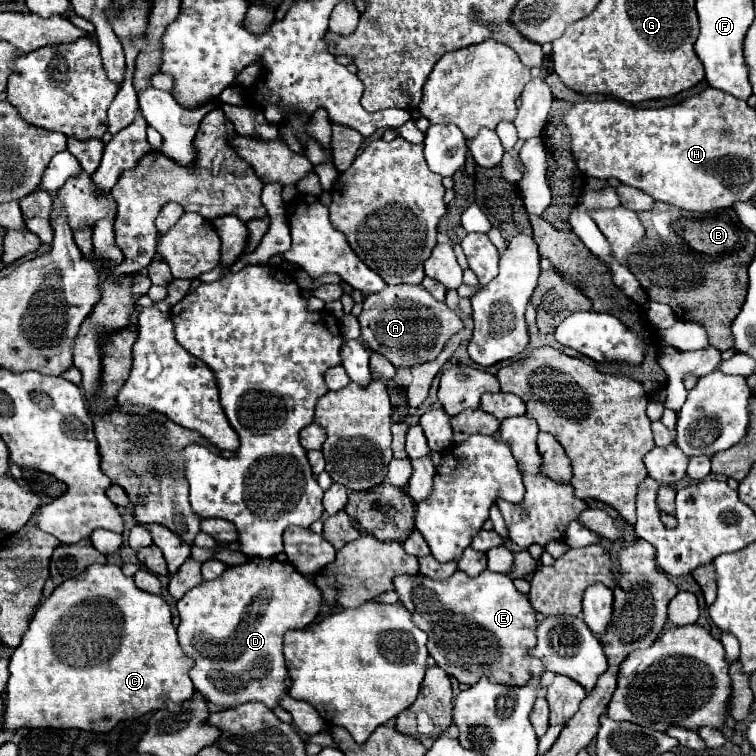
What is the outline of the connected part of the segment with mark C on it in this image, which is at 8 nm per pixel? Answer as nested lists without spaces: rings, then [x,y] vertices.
[[[93,564],[83,574],[65,580],[35,610],[21,644],[9,660],[9,684],[5,694],[3,728],[79,728],[89,732],[109,732],[121,720],[139,718],[161,710],[167,702],[185,702],[195,688],[189,678],[193,660],[181,650],[177,630],[171,622],[169,604],[155,594],[139,590],[119,566]]]

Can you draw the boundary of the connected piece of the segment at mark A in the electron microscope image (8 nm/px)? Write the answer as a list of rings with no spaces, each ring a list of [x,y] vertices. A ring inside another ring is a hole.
[[[421,284],[385,286],[381,292],[365,296],[359,324],[363,344],[371,352],[383,354],[395,368],[411,368],[435,360],[447,340],[463,328],[461,318],[443,302],[437,302]]]

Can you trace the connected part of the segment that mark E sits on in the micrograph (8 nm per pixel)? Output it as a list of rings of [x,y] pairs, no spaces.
[[[491,570],[481,572],[475,578],[469,578],[465,572],[455,572],[447,580],[429,580],[421,574],[417,576],[397,576],[395,590],[399,592],[401,602],[411,612],[413,622],[419,630],[429,634],[429,654],[435,658],[449,676],[457,678],[463,684],[477,684],[481,676],[487,676],[491,682],[507,686],[523,686],[533,678],[543,676],[543,666],[539,660],[529,656],[529,650],[537,644],[537,620],[535,610],[531,608],[525,594],[517,592],[513,580],[507,574],[497,574]]]

